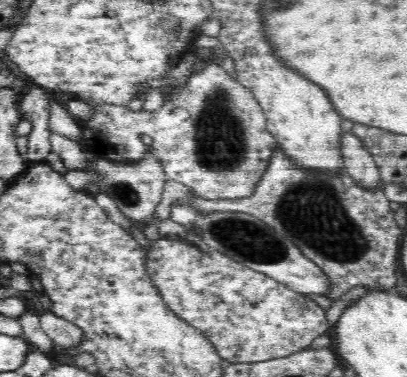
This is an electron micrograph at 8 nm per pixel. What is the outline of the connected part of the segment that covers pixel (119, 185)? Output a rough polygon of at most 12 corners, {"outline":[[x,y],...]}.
{"outline":[[95,157],[86,194],[104,190],[132,224],[148,225],[166,173],[158,158]]}

